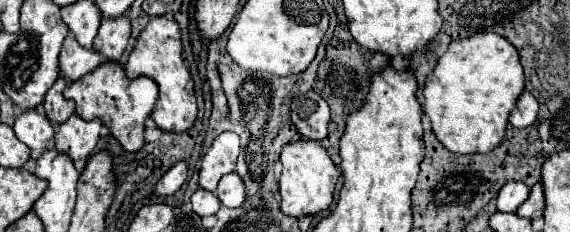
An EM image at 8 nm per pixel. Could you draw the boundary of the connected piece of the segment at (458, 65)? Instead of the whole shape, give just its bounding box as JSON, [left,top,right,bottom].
[425,34,525,154]

